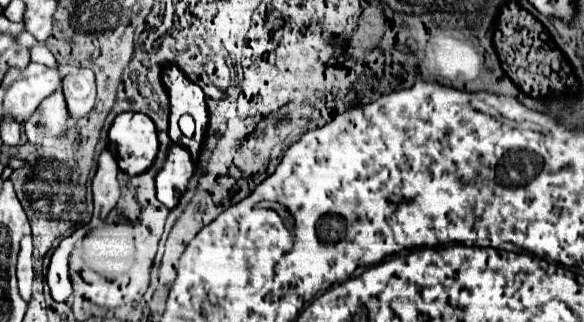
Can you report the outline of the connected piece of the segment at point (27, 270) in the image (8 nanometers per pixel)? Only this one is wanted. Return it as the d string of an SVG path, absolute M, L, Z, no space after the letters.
M31 236L21 240L21 250L19 250L19 260L17 260L17 280L19 280L19 292L23 300L31 298L31 284L33 284L33 266L31 266Z

